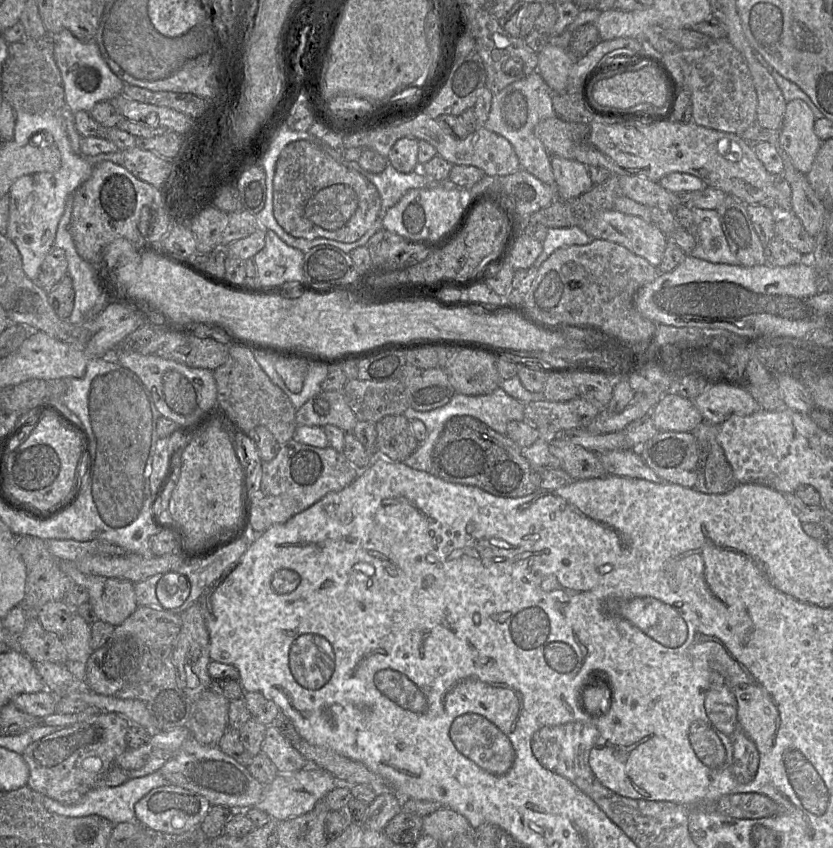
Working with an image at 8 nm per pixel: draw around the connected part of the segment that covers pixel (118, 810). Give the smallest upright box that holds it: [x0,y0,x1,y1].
[42,771,169,825]

